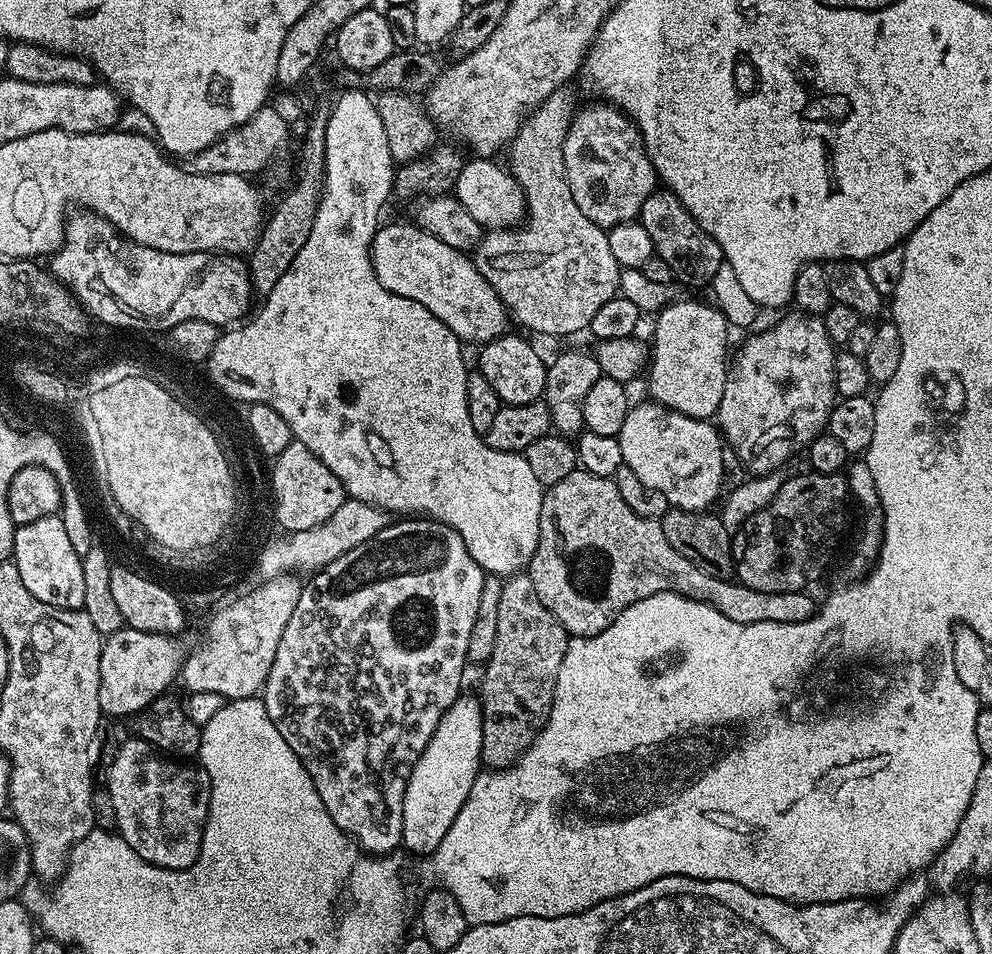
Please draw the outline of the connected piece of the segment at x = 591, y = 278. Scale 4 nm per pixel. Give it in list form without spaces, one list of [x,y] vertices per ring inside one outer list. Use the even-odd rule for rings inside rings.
[[[557,90],[551,92],[544,100],[540,101],[531,112],[525,115],[520,129],[516,132],[516,137],[507,145],[508,160],[506,159],[506,167],[512,173],[517,182],[524,187],[524,202],[526,205],[526,219],[515,228],[498,228],[489,231],[487,234],[481,235],[480,243],[474,249],[474,259],[476,261],[476,269],[482,274],[482,278],[486,278],[486,282],[490,282],[490,286],[494,288],[498,294],[500,301],[504,303],[504,307],[508,309],[509,317],[513,321],[516,320],[529,333],[541,332],[544,336],[572,336],[575,332],[580,332],[589,327],[594,318],[594,314],[598,314],[598,310],[602,310],[602,306],[606,306],[606,302],[617,297],[620,291],[620,264],[614,258],[613,251],[610,250],[610,242],[605,229],[600,228],[594,222],[590,222],[590,218],[586,218],[586,214],[582,214],[582,210],[578,210],[578,202],[574,202],[574,194],[570,194],[570,182],[566,178],[566,162],[564,161],[564,133],[567,132],[572,124],[574,115],[574,107],[572,108],[572,96],[568,90]]]

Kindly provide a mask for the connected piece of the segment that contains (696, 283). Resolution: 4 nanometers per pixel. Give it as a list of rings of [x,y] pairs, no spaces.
[[[663,186],[657,187],[656,191],[650,194],[650,198],[646,198],[638,223],[644,227],[646,234],[650,234],[653,253],[660,256],[662,262],[670,265],[677,281],[681,280],[692,288],[700,288],[703,284],[704,287],[711,285],[714,274],[718,274],[718,266],[726,263],[718,242],[714,242],[714,238],[710,238],[710,234],[706,234],[706,230],[698,226],[694,214],[686,210],[680,199]]]

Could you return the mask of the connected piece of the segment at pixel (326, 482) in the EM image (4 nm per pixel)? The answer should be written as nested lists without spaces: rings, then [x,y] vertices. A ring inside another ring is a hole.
[[[293,439],[282,454],[278,454],[270,464],[270,492],[276,503],[276,520],[284,527],[285,533],[298,530],[310,530],[310,526],[318,526],[318,522],[326,522],[338,506],[342,506],[346,493],[342,482],[334,478],[334,474],[319,460],[313,452],[306,450],[302,442]]]

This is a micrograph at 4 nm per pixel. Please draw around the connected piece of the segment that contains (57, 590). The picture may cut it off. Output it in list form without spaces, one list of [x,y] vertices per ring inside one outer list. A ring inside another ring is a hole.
[[[59,514],[19,525],[14,534],[11,559],[18,566],[26,590],[30,590],[38,602],[46,602],[46,606],[55,608],[83,609],[86,590],[82,579],[82,558],[74,550]]]

